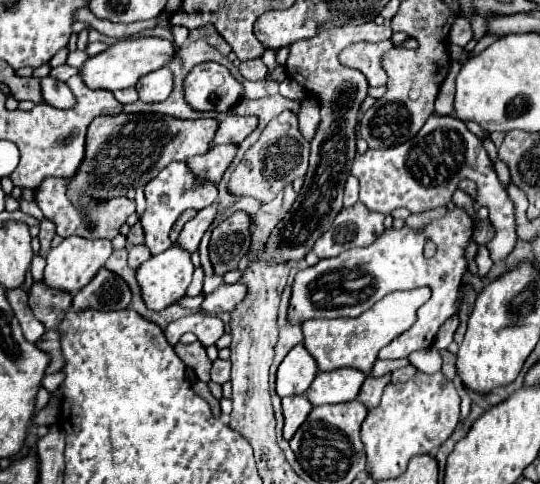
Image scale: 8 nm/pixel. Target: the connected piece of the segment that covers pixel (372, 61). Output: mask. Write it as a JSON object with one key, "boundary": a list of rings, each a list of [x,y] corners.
{"boundary":[[[353,44],[341,52],[341,62],[361,70],[367,76],[369,86],[381,86],[387,82],[385,68],[381,66],[385,52],[387,48],[381,48],[381,44]]]}

